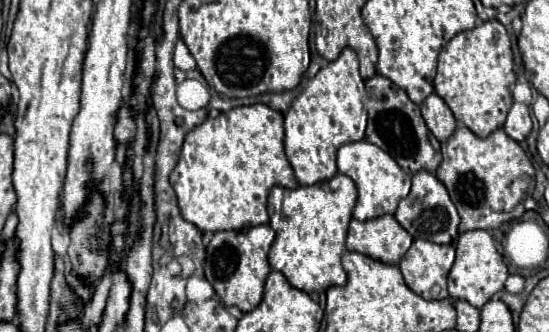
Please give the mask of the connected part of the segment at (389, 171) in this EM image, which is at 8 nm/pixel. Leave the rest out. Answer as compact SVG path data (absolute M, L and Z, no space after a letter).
M366 139L346 143L338 149L338 171L348 175L358 187L358 201L354 207L354 219L358 221L368 221L384 213L394 213L400 199L404 199L410 191L408 175L398 167L398 163L386 151L382 151L374 143L368 143Z

